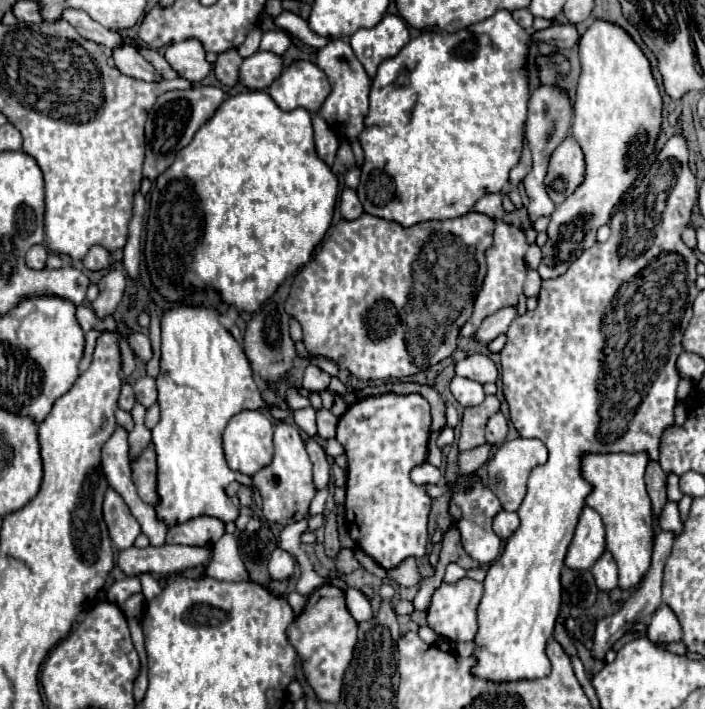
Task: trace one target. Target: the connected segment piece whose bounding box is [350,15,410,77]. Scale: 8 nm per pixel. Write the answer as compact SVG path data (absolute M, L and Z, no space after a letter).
M384 15L376 27L360 29L350 37L350 45L370 77L384 59L394 57L408 41L408 27L396 15Z

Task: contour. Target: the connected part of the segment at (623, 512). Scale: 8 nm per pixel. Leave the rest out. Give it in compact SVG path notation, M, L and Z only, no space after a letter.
M586 453L580 459L580 473L592 485L592 493L586 497L586 505L596 509L602 517L602 523L606 527L606 549L618 563L618 585L622 589L636 585L650 567L654 521L650 497L644 483L646 465L646 453Z

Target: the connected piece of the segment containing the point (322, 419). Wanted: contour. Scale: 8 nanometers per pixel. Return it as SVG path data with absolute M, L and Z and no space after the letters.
M322 409L316 415L318 415L318 435L324 439L332 439L336 435L338 419L328 409Z

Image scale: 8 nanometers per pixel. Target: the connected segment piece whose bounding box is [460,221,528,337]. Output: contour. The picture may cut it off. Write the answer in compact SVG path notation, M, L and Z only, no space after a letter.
M496 221L496 229L494 229L494 245L492 249L486 251L486 261L488 261L488 275L484 279L484 285L474 301L474 313L472 317L466 321L466 325L462 327L460 335L462 337L474 337L474 331L478 331L480 323L496 313L498 309L506 307L506 305L516 305L518 297L522 295L522 285L526 279L526 271L528 265L524 261L528 251L528 241L526 241L526 233L520 227L508 225L504 221Z

